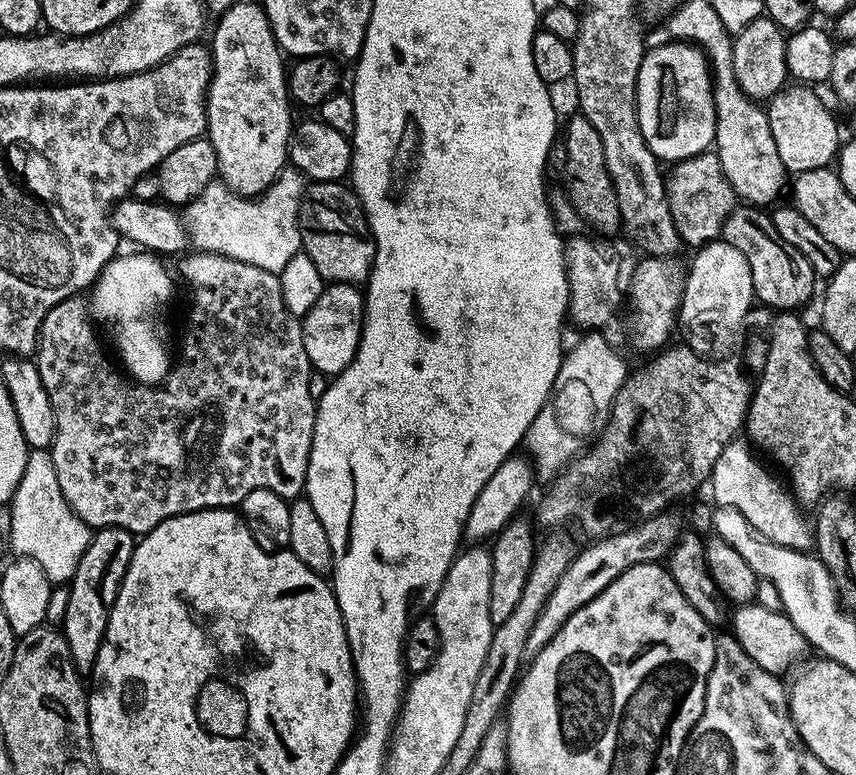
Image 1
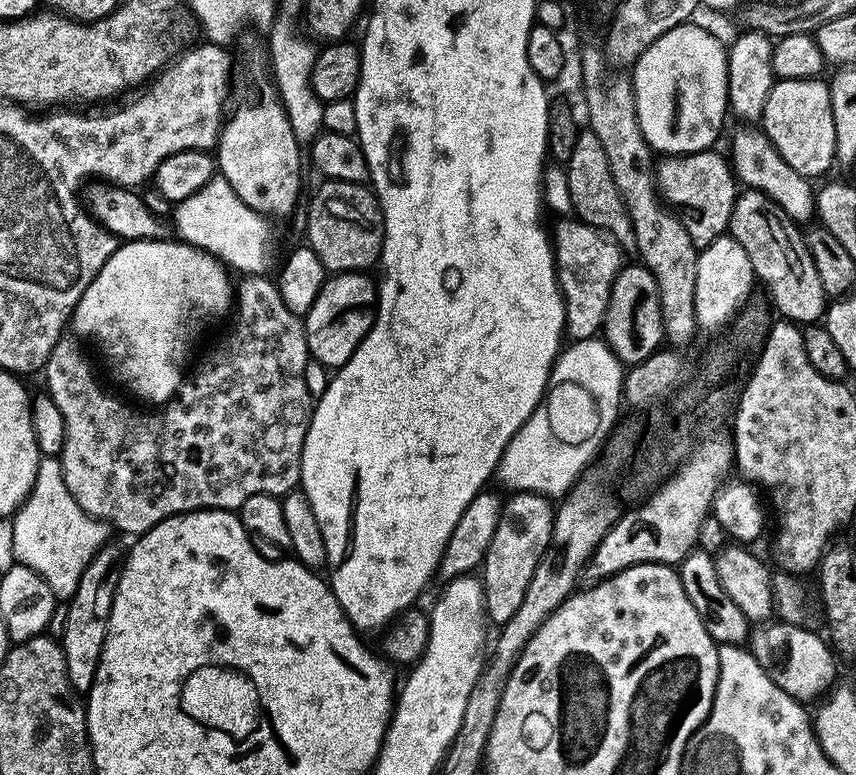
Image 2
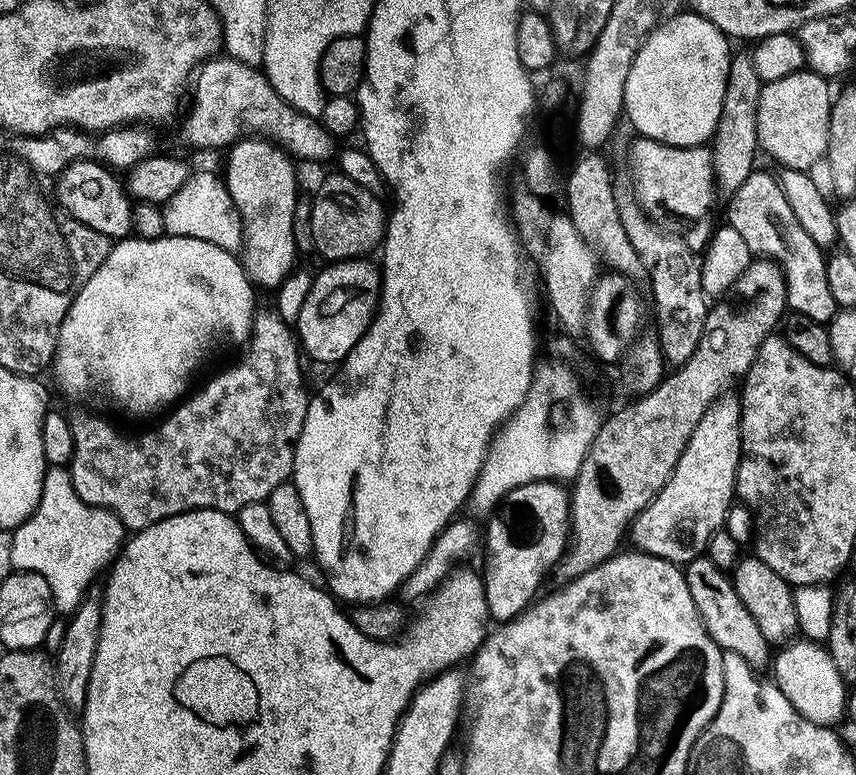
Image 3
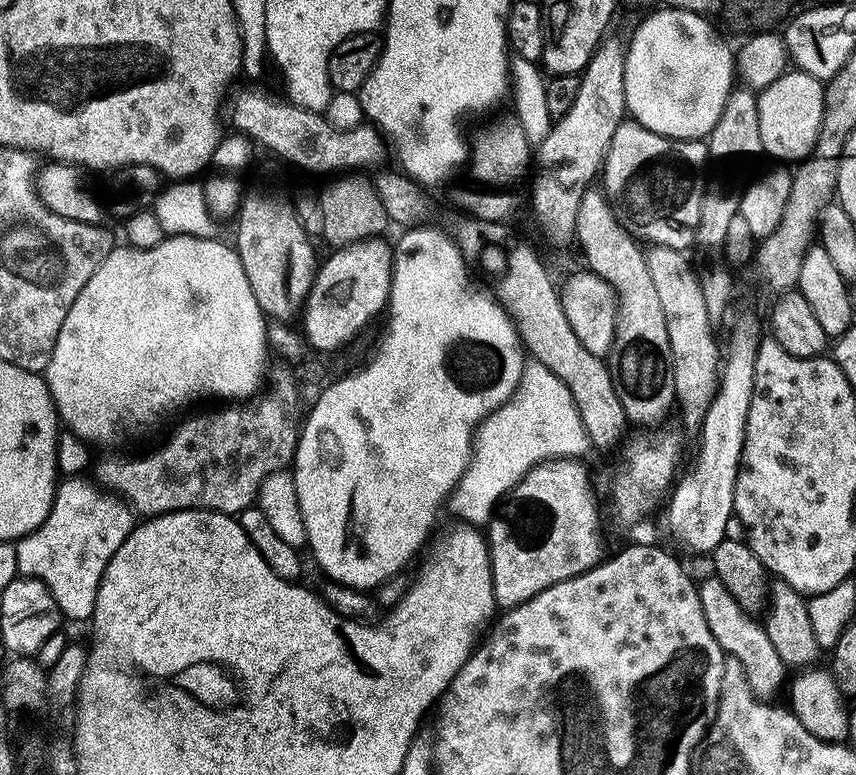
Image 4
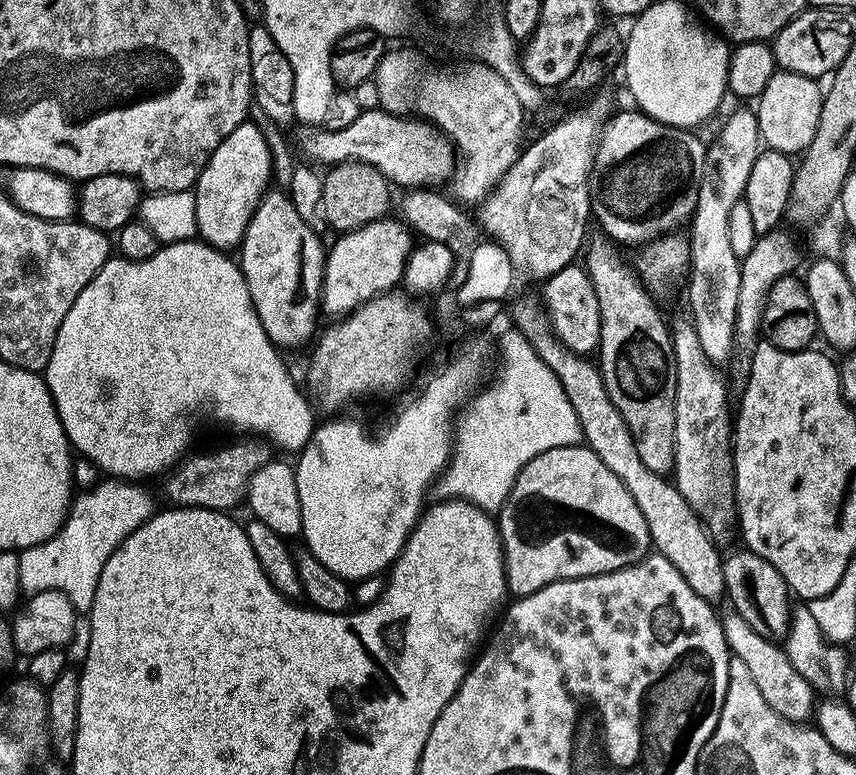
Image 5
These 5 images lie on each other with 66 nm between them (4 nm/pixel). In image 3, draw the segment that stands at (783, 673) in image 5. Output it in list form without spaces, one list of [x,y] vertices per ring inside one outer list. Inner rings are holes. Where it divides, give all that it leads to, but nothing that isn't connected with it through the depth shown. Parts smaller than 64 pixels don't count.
[[[708,555],[697,557],[684,568],[684,577],[690,586],[690,598],[694,598],[694,606],[710,634],[710,638],[724,652],[733,652],[742,658],[754,669],[767,669],[770,664],[770,641],[758,630],[758,622],[746,610],[742,598],[738,598],[736,585],[727,571],[719,569]]]

